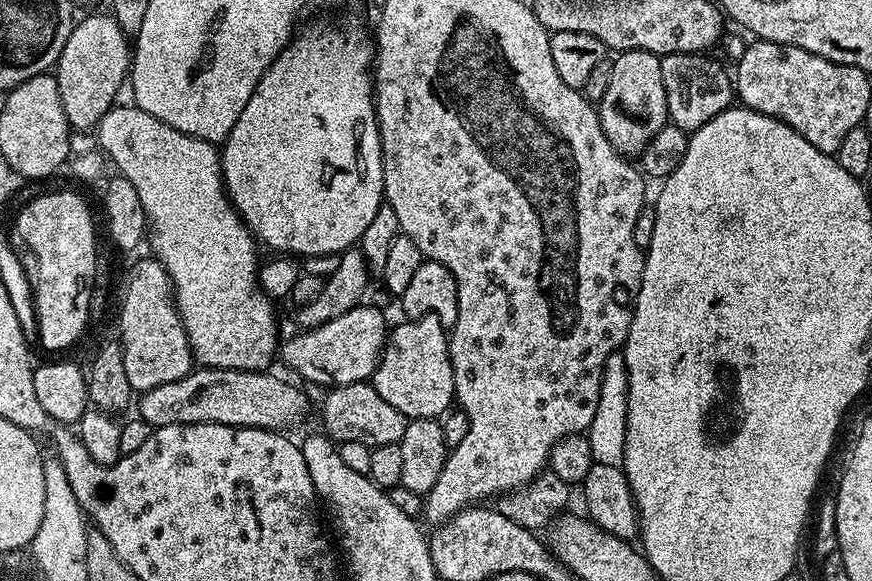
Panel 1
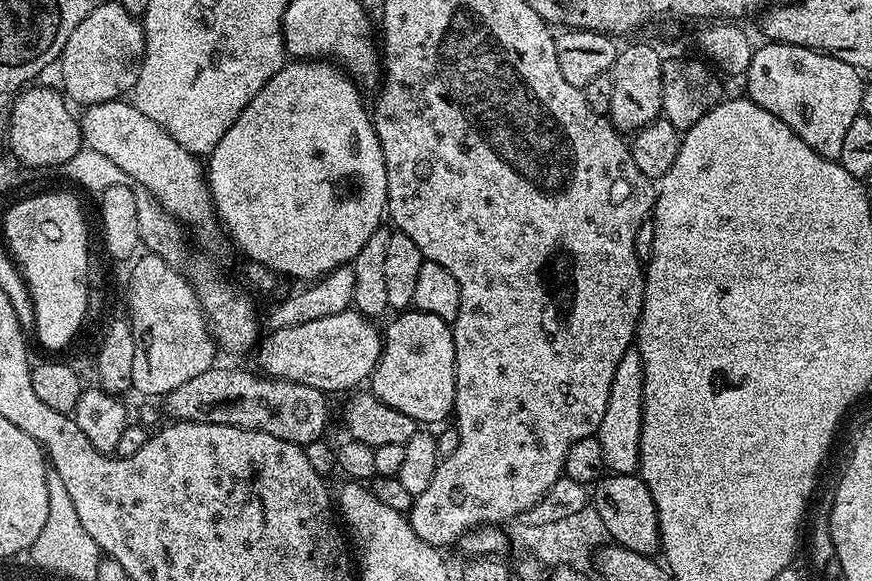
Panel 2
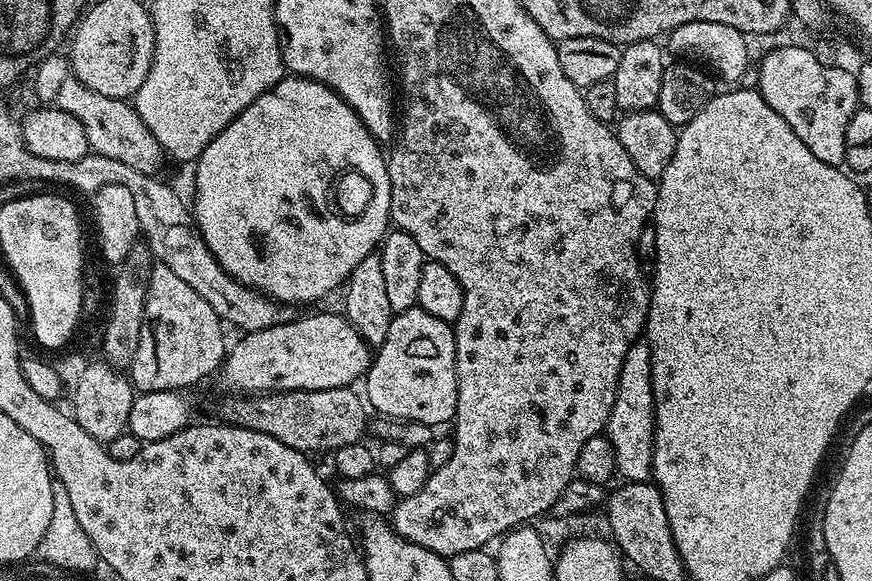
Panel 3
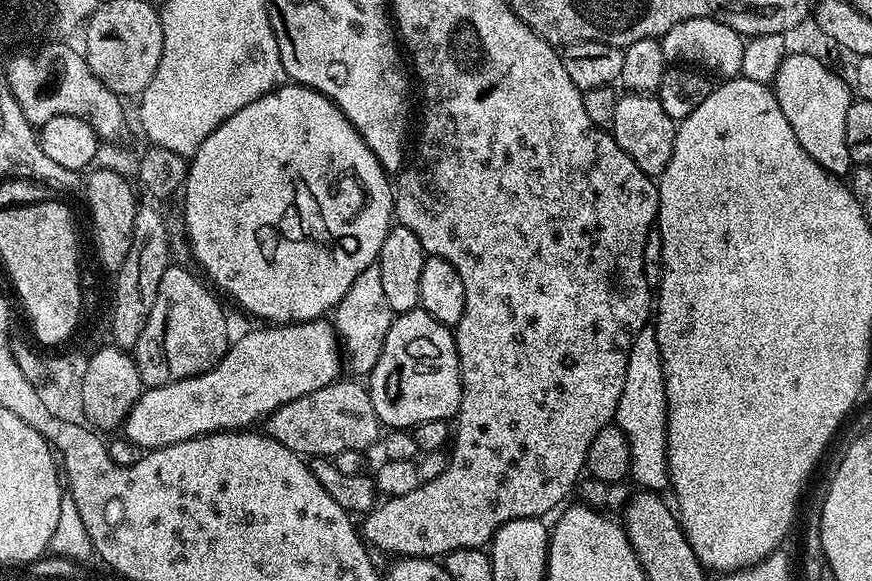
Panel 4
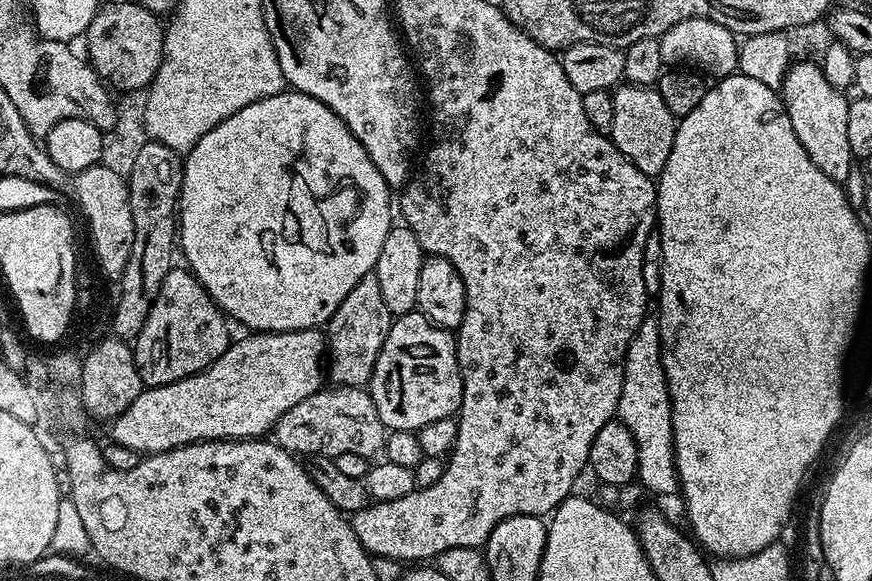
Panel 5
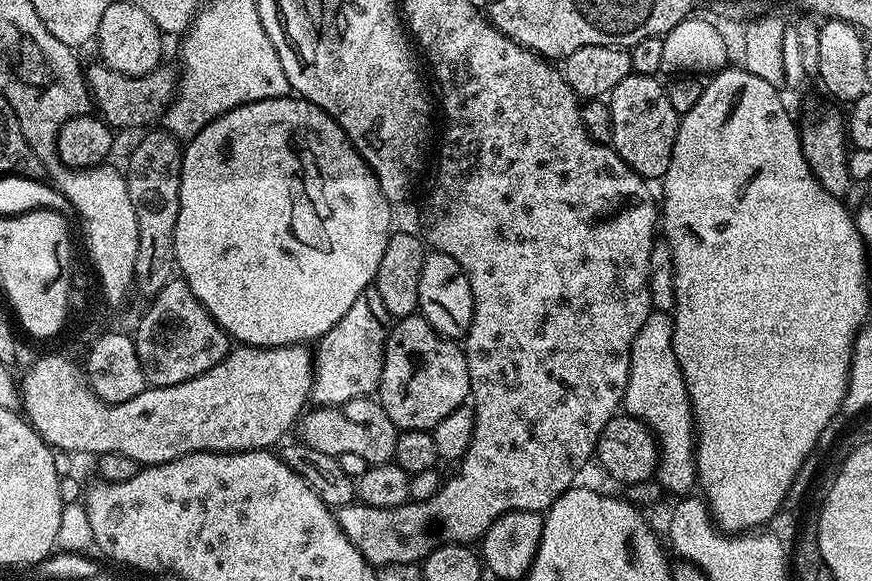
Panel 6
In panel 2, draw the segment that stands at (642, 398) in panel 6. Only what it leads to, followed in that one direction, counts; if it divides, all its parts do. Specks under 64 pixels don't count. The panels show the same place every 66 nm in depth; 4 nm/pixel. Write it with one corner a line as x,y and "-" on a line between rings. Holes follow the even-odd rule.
629,350
622,354
618,370
614,370
614,382
610,386
610,402
606,402
606,414
602,426
598,426
595,438
602,448
604,467
617,476
633,475
640,467
640,435
642,434
642,390
644,371
639,352

